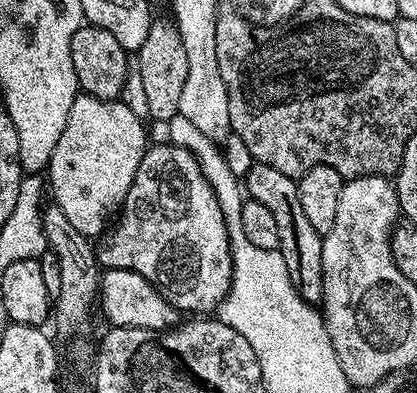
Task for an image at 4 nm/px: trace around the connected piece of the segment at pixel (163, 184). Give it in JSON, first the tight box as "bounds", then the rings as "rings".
{"bounds":[96,142,234,314],"rings":[[[169,142],[147,147],[112,227],[97,241],[96,255],[103,269],[123,268],[140,274],[179,313],[210,314],[217,309],[230,293],[230,279],[234,276],[230,233],[218,200],[202,177],[198,159],[187,148]]]}

